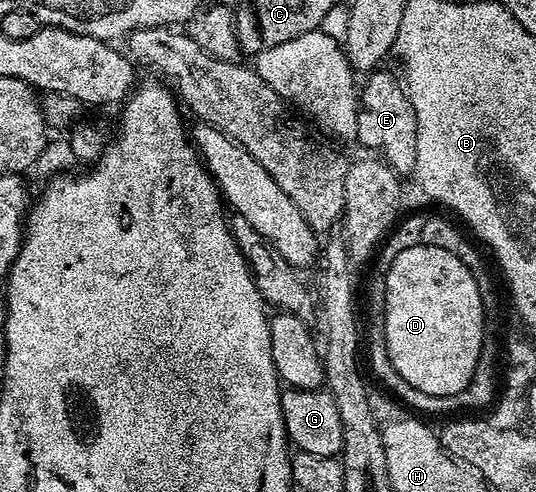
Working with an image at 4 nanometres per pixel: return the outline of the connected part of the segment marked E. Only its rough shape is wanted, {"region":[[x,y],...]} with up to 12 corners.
{"region":[[385,68],[358,94],[355,141],[401,176],[416,169],[416,113]]}

